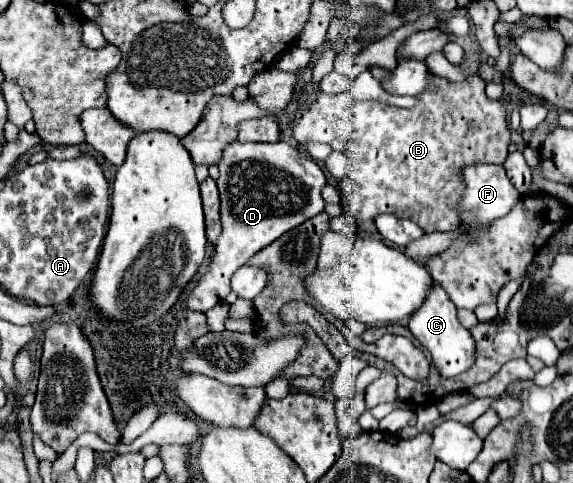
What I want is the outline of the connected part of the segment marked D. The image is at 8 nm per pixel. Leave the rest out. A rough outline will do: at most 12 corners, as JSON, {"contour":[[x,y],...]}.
{"contour":[[231,141],[223,231],[187,309],[323,211],[325,173],[285,141]]}

